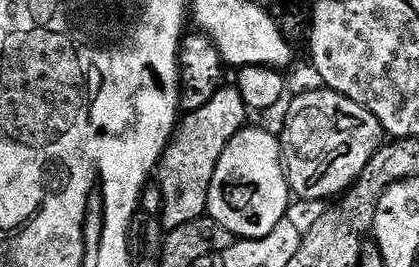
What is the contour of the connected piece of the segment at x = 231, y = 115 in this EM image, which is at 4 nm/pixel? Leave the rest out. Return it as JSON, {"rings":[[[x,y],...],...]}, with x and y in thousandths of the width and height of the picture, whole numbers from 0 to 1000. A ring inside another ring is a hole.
{"rings":[[[532,322],[477,412],[446,419],[413,483],[406,536],[387,558],[387,592],[372,614],[372,685],[387,715],[382,820],[389,858],[439,846],[468,816],[494,805],[496,712],[506,652],[516,652],[516,607],[535,577],[535,547],[554,532],[570,487],[589,476],[592,408],[582,367],[573,367],[566,322]]]}

